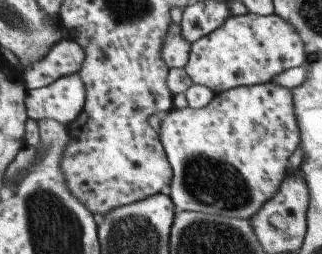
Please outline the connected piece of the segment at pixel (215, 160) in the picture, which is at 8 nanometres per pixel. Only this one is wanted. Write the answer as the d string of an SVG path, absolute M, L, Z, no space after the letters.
M273 82L218 93L205 108L194 109L190 105L184 109L174 107L162 119L159 134L170 165L173 165L169 193L178 211L248 220L278 193L288 175L288 159L302 143L301 126L298 125L298 113L294 107L294 91Z

